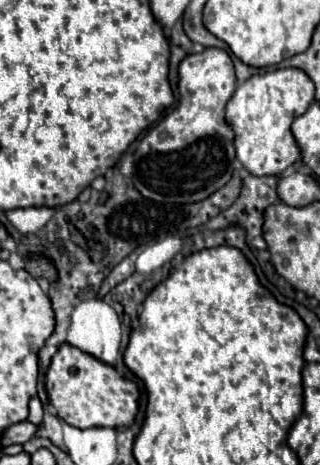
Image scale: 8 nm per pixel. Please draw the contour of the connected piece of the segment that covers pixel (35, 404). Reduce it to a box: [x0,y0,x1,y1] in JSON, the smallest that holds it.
[27,397,44,425]

